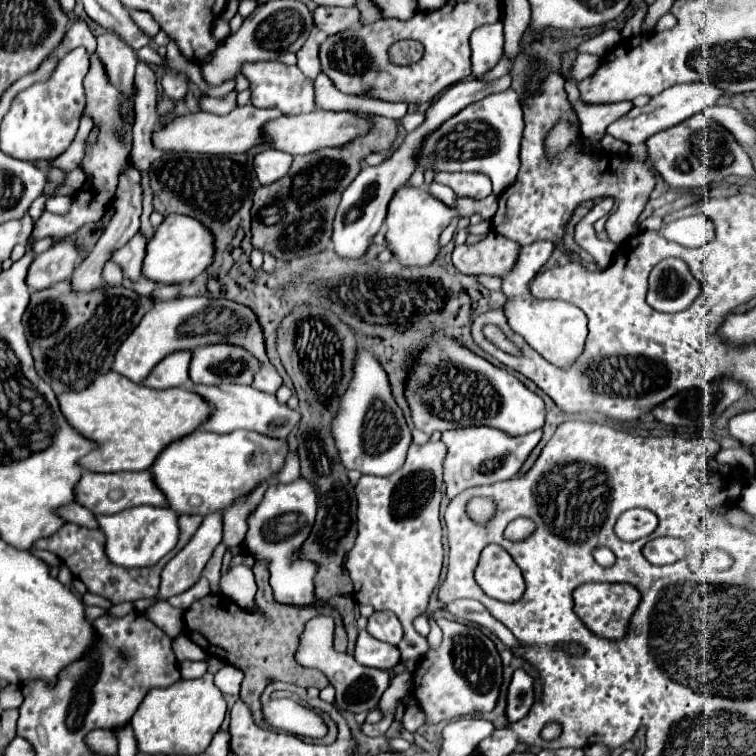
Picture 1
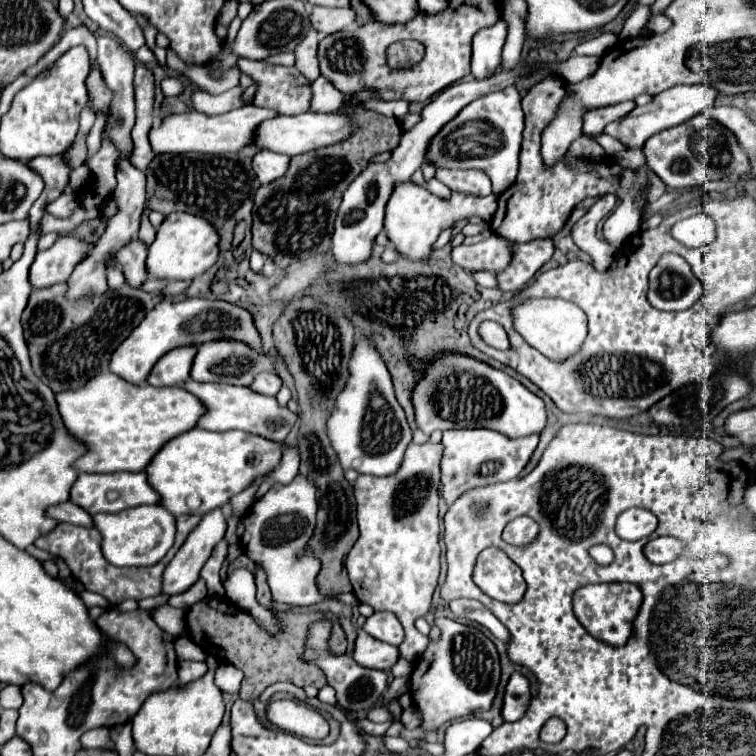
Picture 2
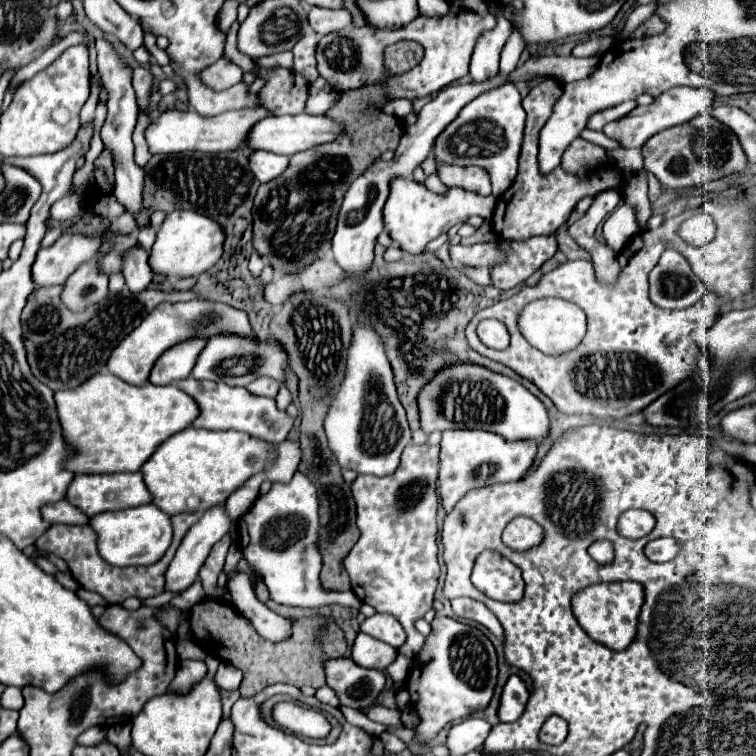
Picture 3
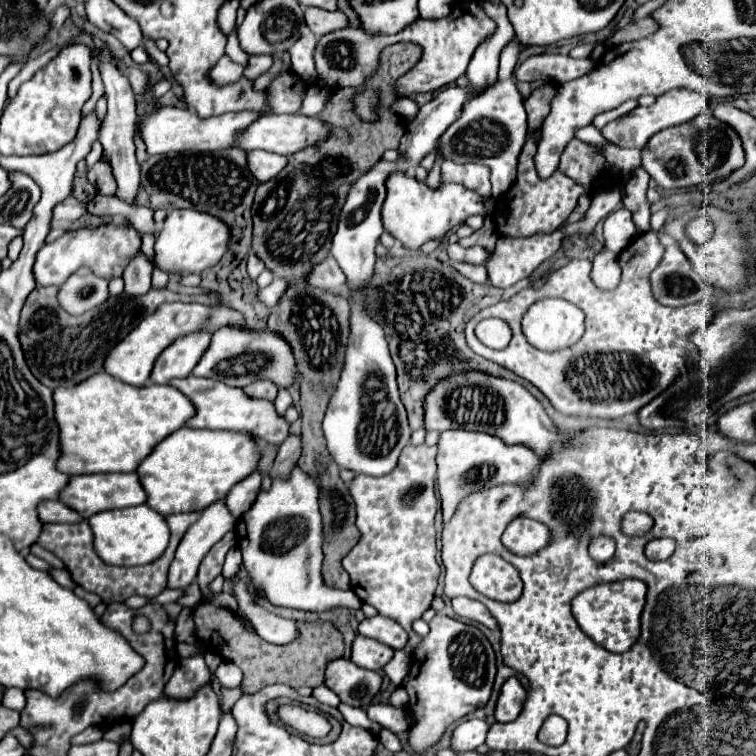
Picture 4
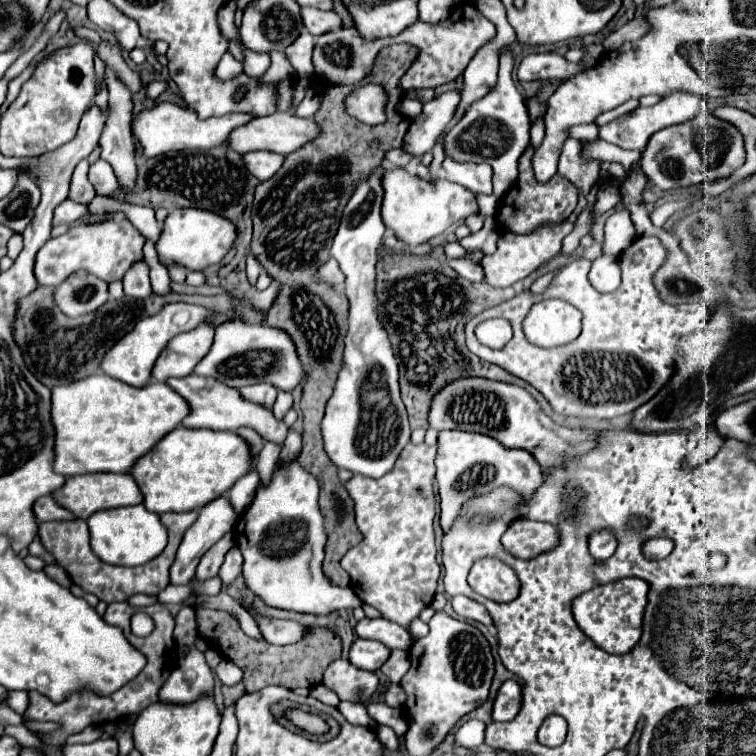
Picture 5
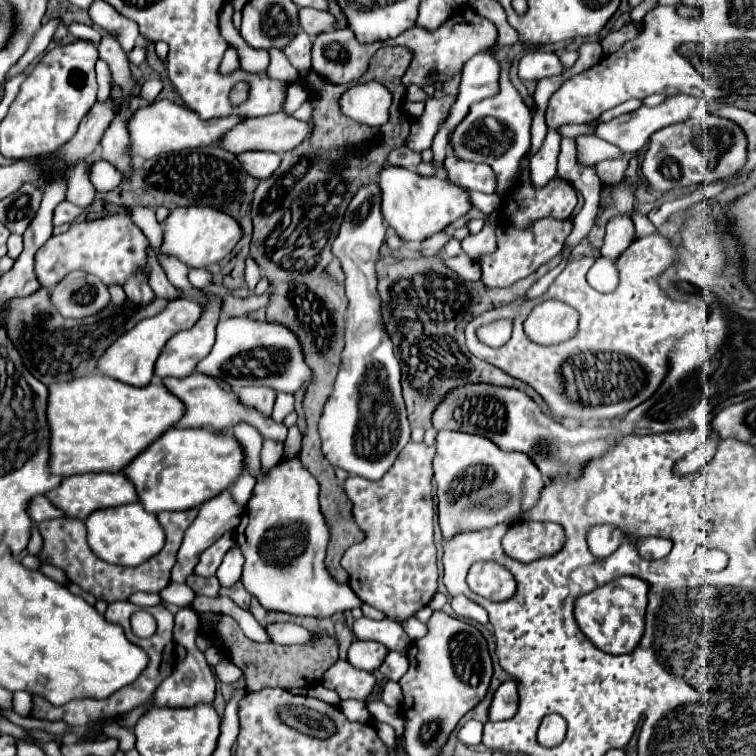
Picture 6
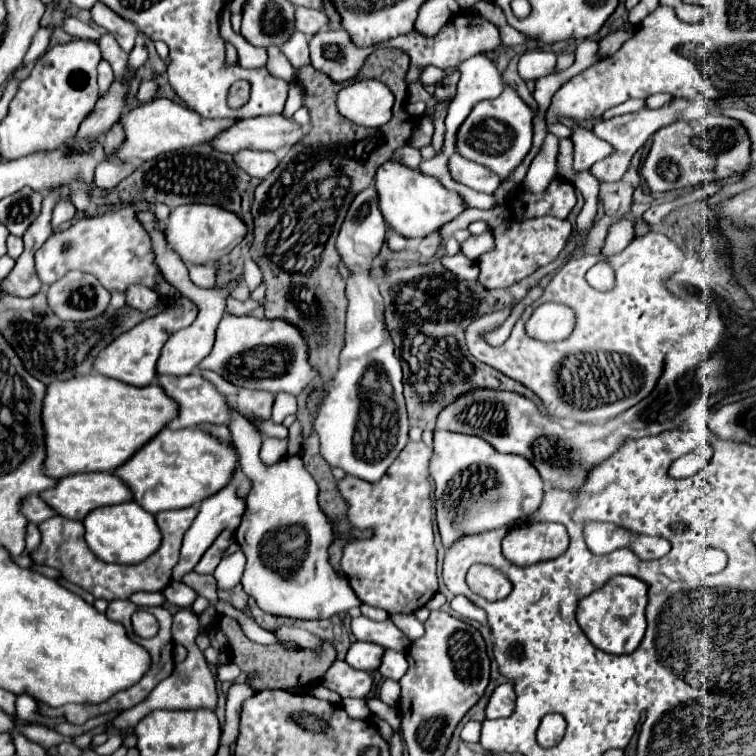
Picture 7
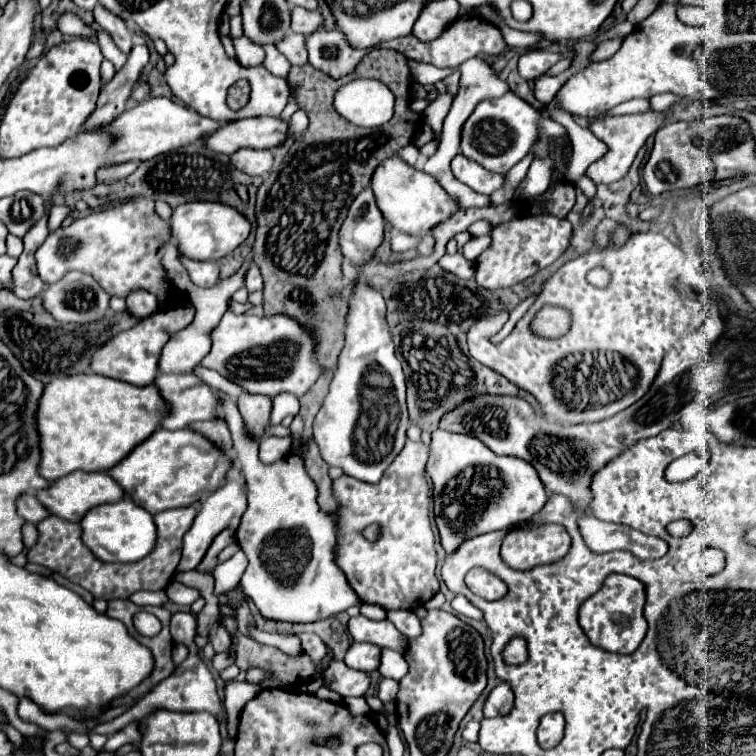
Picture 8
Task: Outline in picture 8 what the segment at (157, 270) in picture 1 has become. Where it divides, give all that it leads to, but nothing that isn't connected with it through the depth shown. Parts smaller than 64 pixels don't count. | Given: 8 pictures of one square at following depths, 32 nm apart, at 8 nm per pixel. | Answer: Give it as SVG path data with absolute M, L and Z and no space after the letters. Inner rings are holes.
M188 202L174 208L170 218L172 238L176 240L178 250L194 260L218 260L238 248L250 234L250 220L240 214L236 208L228 208L220 202Z

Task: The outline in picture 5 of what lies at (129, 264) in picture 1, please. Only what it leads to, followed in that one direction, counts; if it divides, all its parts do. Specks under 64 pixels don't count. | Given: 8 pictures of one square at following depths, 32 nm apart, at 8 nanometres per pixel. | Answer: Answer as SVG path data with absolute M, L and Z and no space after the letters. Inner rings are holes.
M138 262L134 264L128 274L124 276L124 292L130 298L148 298L152 294L150 280L148 280L148 264Z

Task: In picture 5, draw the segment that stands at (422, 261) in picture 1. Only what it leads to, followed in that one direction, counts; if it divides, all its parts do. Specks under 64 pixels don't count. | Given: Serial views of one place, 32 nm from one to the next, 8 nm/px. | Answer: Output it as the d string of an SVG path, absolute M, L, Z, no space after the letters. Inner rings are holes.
M394 168L382 176L384 202L382 202L382 220L386 228L392 228L398 240L406 244L422 244L430 238L446 232L450 226L462 222L470 214L478 212L474 194L460 184L452 184L444 178L422 180L416 174L410 174L404 168Z

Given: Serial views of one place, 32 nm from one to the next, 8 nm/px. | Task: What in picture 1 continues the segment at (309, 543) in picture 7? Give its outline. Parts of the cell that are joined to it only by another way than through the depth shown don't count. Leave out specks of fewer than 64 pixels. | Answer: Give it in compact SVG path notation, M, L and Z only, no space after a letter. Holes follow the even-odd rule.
M298 478L290 484L272 484L266 490L262 502L248 518L248 532L244 538L244 546L248 548L248 554L252 558L264 560L268 564L274 600L280 604L310 606L318 600L314 592L314 576L318 572L316 562L300 558L300 548L304 544L304 538L310 536L314 526L316 508L318 508L316 490L312 488L312 484L308 484L308 480Z

